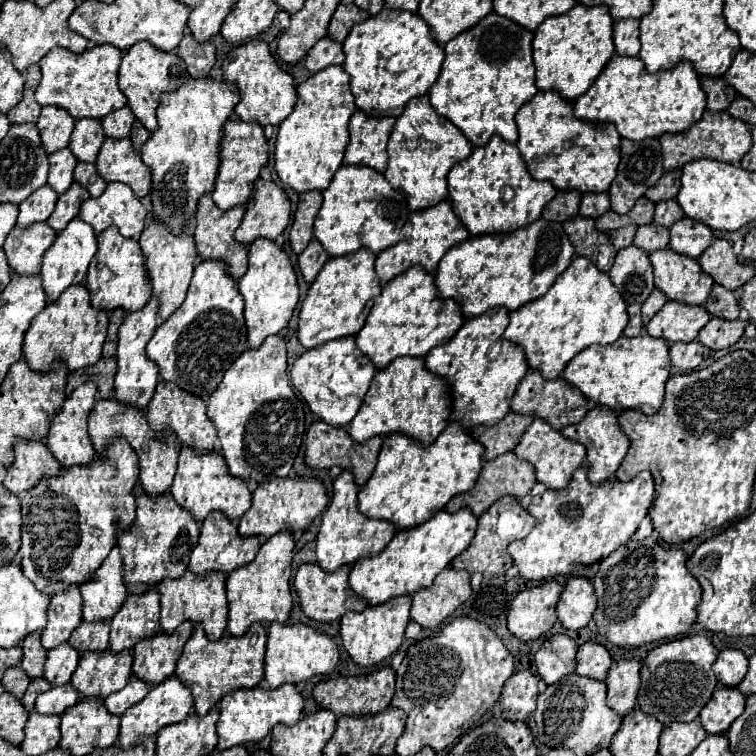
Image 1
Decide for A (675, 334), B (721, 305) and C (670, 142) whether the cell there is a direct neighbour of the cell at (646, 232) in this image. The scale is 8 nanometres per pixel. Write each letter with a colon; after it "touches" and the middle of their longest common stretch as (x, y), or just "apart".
A: apart
B: apart
C: apart

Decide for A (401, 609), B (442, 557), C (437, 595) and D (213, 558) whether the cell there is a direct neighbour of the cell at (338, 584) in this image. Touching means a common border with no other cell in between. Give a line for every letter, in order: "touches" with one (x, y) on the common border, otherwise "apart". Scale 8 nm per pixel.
A: touches (352, 611)
B: touches (353, 590)
C: apart
D: apart

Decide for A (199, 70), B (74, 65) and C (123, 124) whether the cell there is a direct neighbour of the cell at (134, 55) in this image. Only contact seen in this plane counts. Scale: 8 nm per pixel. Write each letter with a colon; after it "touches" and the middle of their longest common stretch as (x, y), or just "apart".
A: touches (185, 65)
B: touches (117, 80)
C: touches (132, 111)

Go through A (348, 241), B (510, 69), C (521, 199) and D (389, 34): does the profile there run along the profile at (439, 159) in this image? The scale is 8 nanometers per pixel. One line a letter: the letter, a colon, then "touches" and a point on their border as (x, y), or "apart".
A: touches (397, 190)
B: touches (449, 121)
C: touches (451, 168)
D: touches (408, 101)

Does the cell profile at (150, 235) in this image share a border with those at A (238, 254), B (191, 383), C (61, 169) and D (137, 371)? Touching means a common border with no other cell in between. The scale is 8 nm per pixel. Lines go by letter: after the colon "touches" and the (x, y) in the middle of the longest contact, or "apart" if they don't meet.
A: touches (194, 245)
B: touches (185, 296)
C: apart
D: touches (157, 307)

